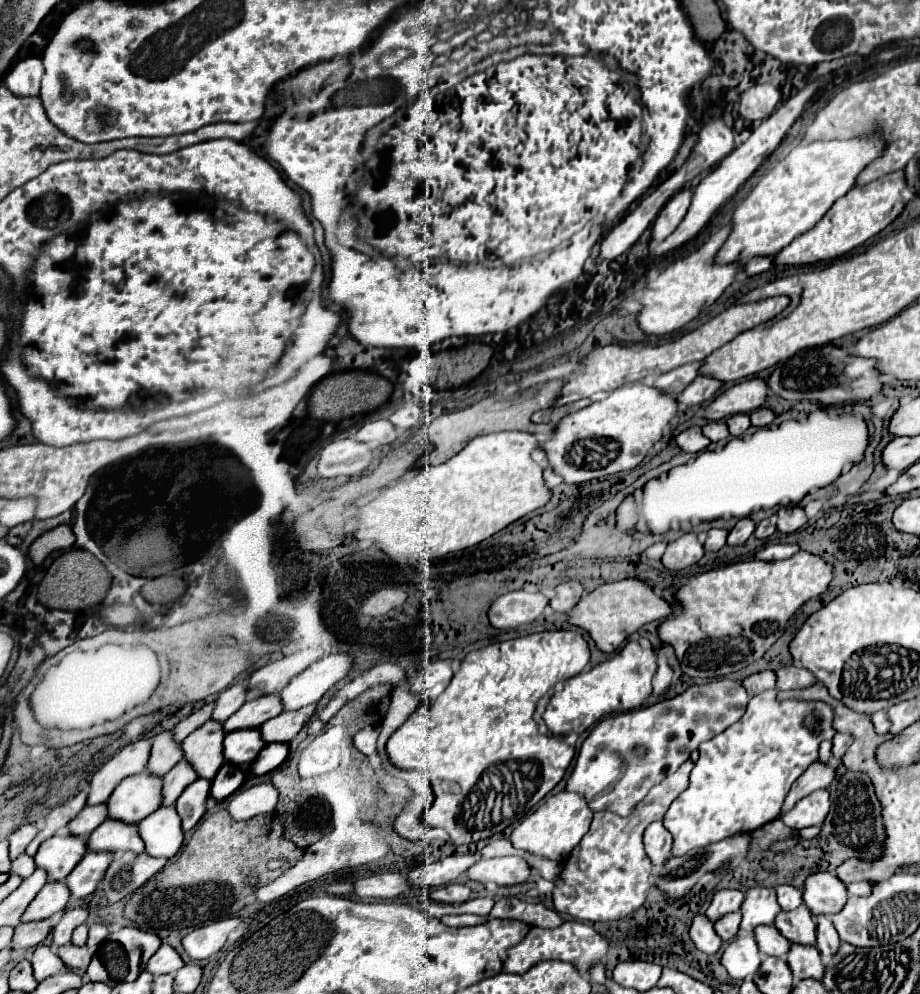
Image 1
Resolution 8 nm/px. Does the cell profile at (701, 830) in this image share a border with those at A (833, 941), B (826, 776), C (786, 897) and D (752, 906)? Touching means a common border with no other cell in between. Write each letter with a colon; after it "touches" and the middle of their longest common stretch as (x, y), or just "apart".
A: apart
B: touches (794, 782)
C: apart
D: apart

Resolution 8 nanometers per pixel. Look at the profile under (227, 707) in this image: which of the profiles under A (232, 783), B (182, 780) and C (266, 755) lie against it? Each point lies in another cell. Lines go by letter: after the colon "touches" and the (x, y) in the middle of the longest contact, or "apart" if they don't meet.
A: apart
B: apart
C: apart

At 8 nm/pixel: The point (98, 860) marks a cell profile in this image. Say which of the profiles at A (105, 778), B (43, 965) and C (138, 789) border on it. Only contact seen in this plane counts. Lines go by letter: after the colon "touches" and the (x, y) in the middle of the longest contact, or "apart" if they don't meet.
A: apart
B: apart
C: apart

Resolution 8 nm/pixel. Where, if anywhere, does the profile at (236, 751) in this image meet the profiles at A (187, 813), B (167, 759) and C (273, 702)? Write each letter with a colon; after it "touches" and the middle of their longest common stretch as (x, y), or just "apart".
A: apart
B: apart
C: touches (241, 729)

